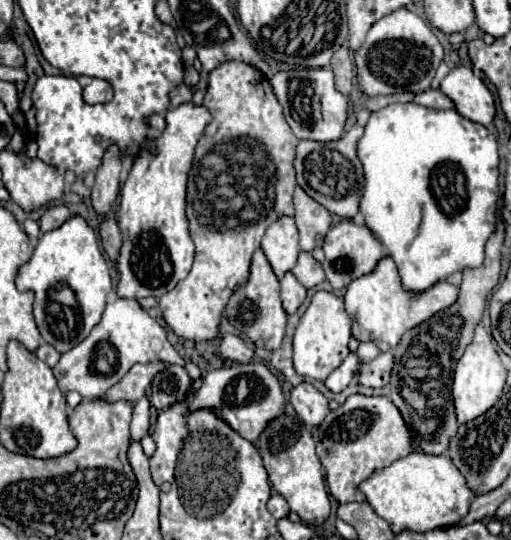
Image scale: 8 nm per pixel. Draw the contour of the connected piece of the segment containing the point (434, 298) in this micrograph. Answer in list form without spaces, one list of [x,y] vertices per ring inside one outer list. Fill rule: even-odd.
[[[388,256],[380,260],[376,272],[370,272],[368,276],[362,276],[360,280],[352,280],[352,284],[348,284],[344,304],[346,312],[354,320],[352,336],[358,342],[374,342],[380,352],[386,352],[398,346],[398,342],[408,330],[430,320],[440,310],[450,308],[456,302],[456,298],[458,298],[458,286],[452,286],[446,280],[436,284],[436,288],[424,292],[424,296],[408,296],[408,292],[400,288],[400,276],[396,272],[396,264],[392,264],[392,258]]]

